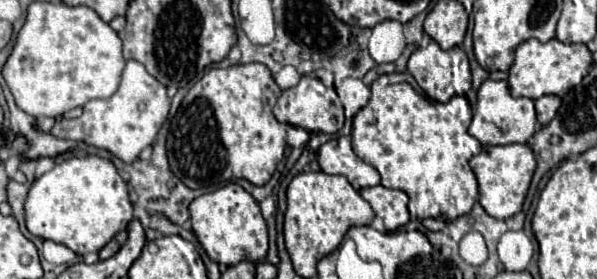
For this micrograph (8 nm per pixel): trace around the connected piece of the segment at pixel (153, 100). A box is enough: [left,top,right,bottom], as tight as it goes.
[51,61,171,163]

